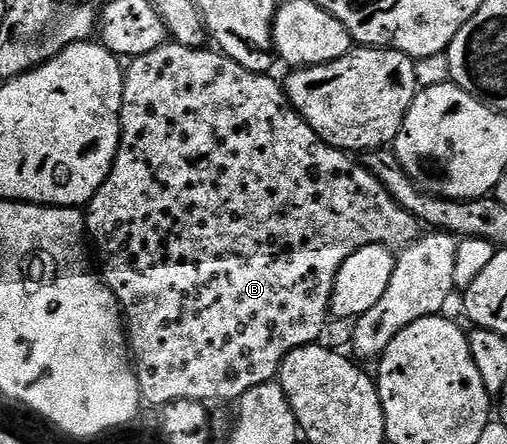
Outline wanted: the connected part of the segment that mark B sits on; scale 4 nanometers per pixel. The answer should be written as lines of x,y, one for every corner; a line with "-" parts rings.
175,43
158,47
158,51
150,51
150,55
133,57
132,66
125,72
120,146
106,183
98,187
86,206
86,233
91,240
92,237
96,240
102,280
120,304
140,395
147,404
149,401
163,407
175,401
236,403
250,387
277,380
282,359
286,359
290,351
315,345
323,338
320,336
324,333
324,324
330,321
336,276
350,255
367,245
387,245
393,251
407,249
422,236
420,220
403,209
353,154
326,144
299,111
292,108
285,86
274,78
266,73
246,71
246,67
234,63
234,59
215,48
191,49

